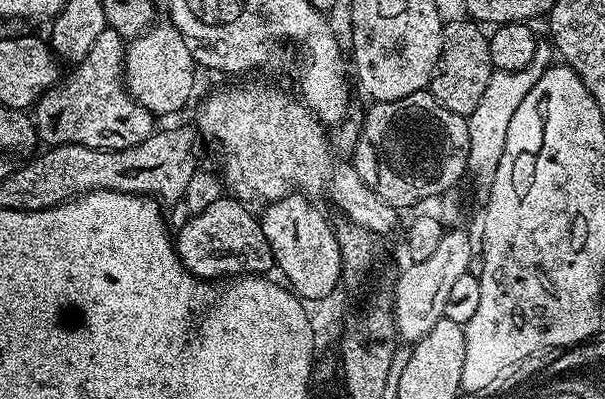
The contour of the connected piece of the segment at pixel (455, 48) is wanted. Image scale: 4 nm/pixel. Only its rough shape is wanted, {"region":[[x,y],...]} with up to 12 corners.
{"region":[[444,22],[429,90],[466,117],[493,78],[488,32]]}

